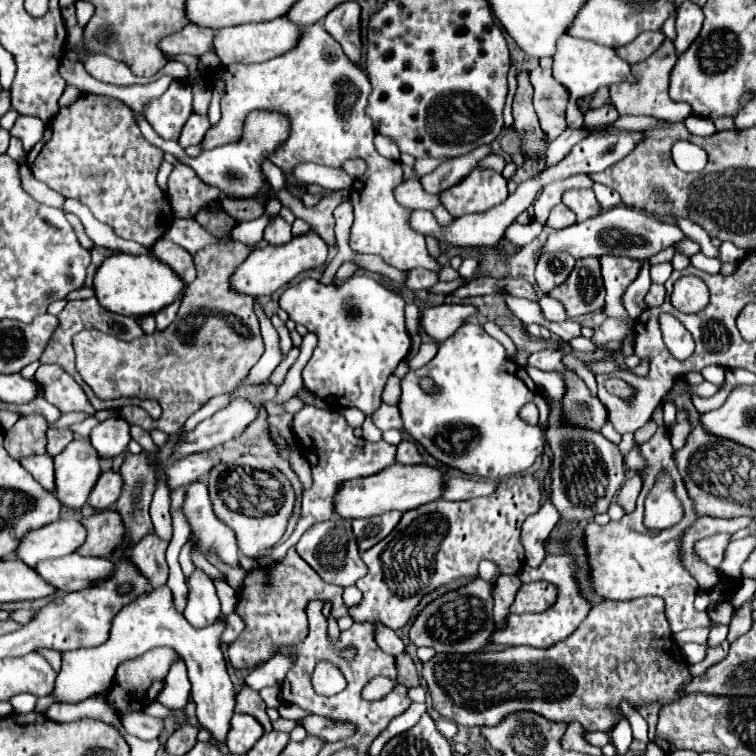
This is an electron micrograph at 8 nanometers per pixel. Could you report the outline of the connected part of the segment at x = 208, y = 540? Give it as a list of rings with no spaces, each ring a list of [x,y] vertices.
[[[194,481],[188,487],[184,501],[184,511],[192,523],[194,545],[206,555],[208,549],[214,549],[224,563],[238,563],[238,547],[234,531],[216,519],[208,487],[202,481]]]

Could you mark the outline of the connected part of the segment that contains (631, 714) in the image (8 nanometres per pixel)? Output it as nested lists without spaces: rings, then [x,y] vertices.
[[[627,701],[621,703],[620,709],[627,715],[626,717],[630,723],[633,738],[647,744],[649,742],[648,724],[645,719]]]

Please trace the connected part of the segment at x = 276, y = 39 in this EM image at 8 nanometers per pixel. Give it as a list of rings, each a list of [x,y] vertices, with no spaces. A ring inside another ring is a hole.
[[[280,17],[280,19],[272,19],[272,23],[248,23],[248,25],[220,29],[216,35],[214,51],[222,59],[222,65],[258,63],[258,61],[268,61],[272,57],[284,55],[298,43],[300,37],[302,37],[302,27],[292,23],[288,17]]]

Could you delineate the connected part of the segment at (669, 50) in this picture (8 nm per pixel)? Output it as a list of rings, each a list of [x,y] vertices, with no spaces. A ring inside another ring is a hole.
[[[666,39],[652,57],[648,57],[644,63],[632,65],[632,73],[636,75],[638,83],[618,83],[618,85],[610,87],[610,97],[612,97],[616,111],[620,115],[652,115],[652,117],[666,119],[672,123],[678,123],[678,121],[684,121],[686,117],[690,117],[692,107],[688,103],[676,103],[668,95],[670,71],[676,65],[676,59],[678,59],[678,55],[676,55],[674,43],[670,39]]]

